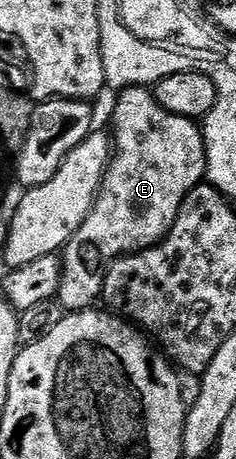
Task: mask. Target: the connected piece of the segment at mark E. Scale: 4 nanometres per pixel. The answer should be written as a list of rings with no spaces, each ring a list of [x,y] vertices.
[[[130,86],[118,98],[114,106],[114,130],[112,129],[112,157],[110,167],[102,178],[102,187],[94,197],[92,208],[80,224],[80,228],[68,240],[61,251],[62,279],[57,301],[67,311],[91,309],[102,297],[102,285],[106,279],[106,268],[115,258],[128,254],[139,254],[150,246],[162,241],[162,237],[172,228],[180,212],[180,204],[206,177],[206,155],[208,142],[198,131],[199,123],[193,118],[169,114],[155,100],[153,93],[142,86]]]

